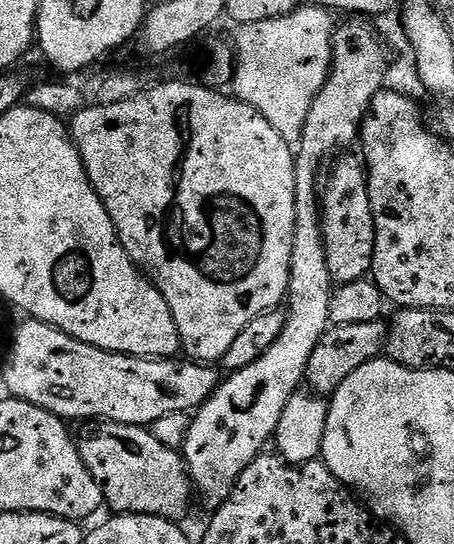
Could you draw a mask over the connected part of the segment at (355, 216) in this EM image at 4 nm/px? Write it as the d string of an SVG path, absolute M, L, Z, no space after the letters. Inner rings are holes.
M342 154L333 161L330 185L325 185L320 200L322 214L322 241L326 247L326 261L331 281L335 285L367 279L374 257L374 219L366 189L363 161L357 155ZM338 160L338 161L337 161Z

